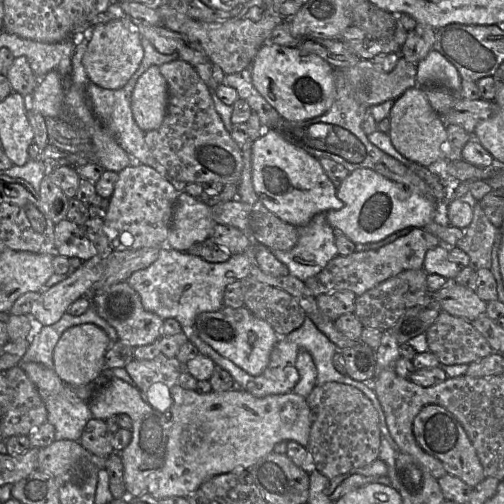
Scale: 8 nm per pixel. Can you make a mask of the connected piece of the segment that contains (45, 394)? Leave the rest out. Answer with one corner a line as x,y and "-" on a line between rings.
90,306
84,314
73,316
65,313
58,322
42,326
32,335
28,349
17,365
36,386
47,409
47,422
55,428
55,441
79,441
87,422
93,418
88,403
80,400
69,388
66,388
52,369
53,350
63,332
70,327
83,324
93,324
102,329
110,339
111,344
119,341
116,330
97,314
94,306

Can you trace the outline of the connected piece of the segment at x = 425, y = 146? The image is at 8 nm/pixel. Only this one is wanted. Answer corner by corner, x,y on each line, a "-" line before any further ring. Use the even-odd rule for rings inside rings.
409,88
398,97
390,110
389,119
389,138
395,149
406,159
426,168
438,160
446,159
446,123
432,109
423,88

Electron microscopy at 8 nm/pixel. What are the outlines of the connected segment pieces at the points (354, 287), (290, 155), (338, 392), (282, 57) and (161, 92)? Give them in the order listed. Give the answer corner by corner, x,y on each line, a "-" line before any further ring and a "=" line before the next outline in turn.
412,228
406,235
376,250
355,251
346,256
337,255
318,274
304,283
314,296
338,291
349,291
360,296
380,283
404,271
422,269
428,250
442,244
432,233
=
273,129
264,130
253,143
251,167
252,184
258,201
279,219
295,227
306,225
318,213
339,210
343,205
337,197
337,188
321,167
319,160
287,142
=
329,382
316,385
307,402
312,414
307,450
320,473
331,480
379,458
381,431
378,412
360,390
347,384
=
264,43
251,66
252,83
265,100
288,121
305,121
326,113
334,100
333,67
316,54
303,55
296,47
=
152,65
137,80
131,97
133,117
143,132
158,129
167,112
168,86
159,66

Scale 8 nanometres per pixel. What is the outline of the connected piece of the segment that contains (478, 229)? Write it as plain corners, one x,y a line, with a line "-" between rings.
474,203
473,219
457,242
457,247
469,255
469,266
475,271
491,269
492,248
499,232
500,229
490,222
480,204

